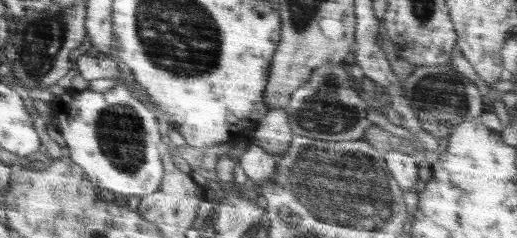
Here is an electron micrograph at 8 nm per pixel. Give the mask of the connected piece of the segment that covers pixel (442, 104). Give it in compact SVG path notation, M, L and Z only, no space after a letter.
M450 64L416 68L406 80L400 82L400 87L404 89L406 101L412 105L414 115L422 121L422 127L438 139L448 138L452 126L479 117L487 107L479 84L457 72Z

